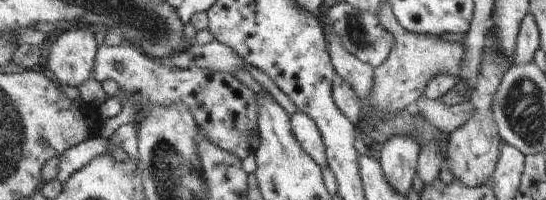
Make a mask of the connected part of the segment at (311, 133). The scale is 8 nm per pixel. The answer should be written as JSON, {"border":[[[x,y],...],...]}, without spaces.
{"border":[[[297,112],[290,116],[290,124],[297,143],[313,158],[313,162],[321,169],[328,166],[323,140],[315,122],[307,114]]]}

